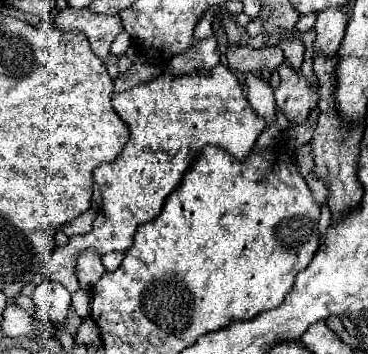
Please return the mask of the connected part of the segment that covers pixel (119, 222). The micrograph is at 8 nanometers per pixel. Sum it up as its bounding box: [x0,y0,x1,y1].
[41,66,267,292]

